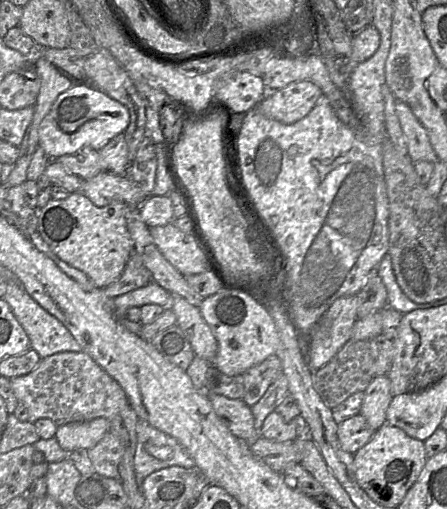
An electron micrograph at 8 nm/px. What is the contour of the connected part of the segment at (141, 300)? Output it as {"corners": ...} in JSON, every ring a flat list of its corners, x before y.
{"corners":[[152,281,144,287,113,298,116,315,125,317,126,311,130,307,141,308,144,305,156,304,171,309,173,306,173,295,163,287]]}

